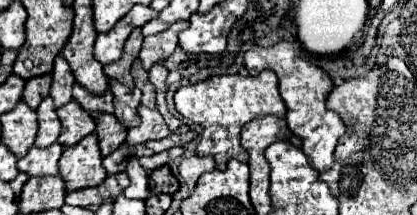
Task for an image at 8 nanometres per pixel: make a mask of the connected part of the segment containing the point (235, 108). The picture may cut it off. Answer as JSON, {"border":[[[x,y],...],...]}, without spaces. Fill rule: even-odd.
{"border":[[[261,71],[259,75],[217,75],[209,77],[197,85],[187,85],[177,89],[175,93],[175,107],[177,111],[191,119],[193,123],[201,125],[201,139],[197,145],[199,157],[213,157],[217,163],[217,169],[225,169],[231,159],[237,159],[241,163],[247,163],[247,151],[239,145],[239,133],[241,127],[257,117],[275,115],[285,117],[287,107],[279,95],[277,87],[277,75],[273,71]]]}

